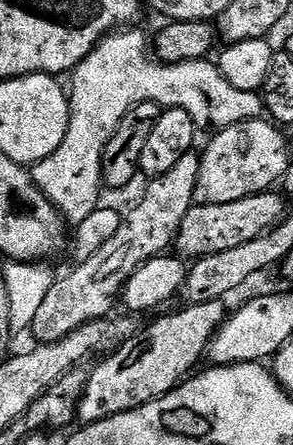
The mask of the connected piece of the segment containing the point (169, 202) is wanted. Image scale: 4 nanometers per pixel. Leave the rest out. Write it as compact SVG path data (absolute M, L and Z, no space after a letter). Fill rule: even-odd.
M191 151L168 171L168 175L160 175L149 182L150 185L142 193L142 198L131 207L119 220L116 235L92 255L92 259L77 262L71 273L66 273L55 280L51 291L43 300L39 312L33 320L31 336L39 344L58 342L68 337L72 331L90 321L107 318L112 307L121 296L122 289L128 279L140 265L144 265L154 257L161 257L166 249L175 244L180 223L184 223L184 215L196 204L196 179L200 175L201 156Z

